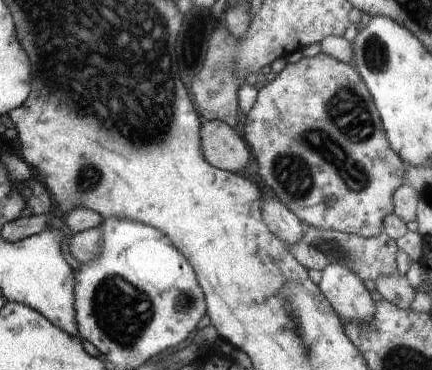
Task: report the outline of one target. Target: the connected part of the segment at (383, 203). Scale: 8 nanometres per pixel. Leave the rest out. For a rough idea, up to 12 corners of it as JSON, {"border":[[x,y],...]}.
{"border":[[354,66],[258,89],[242,137],[302,224],[372,238],[407,184]]}

